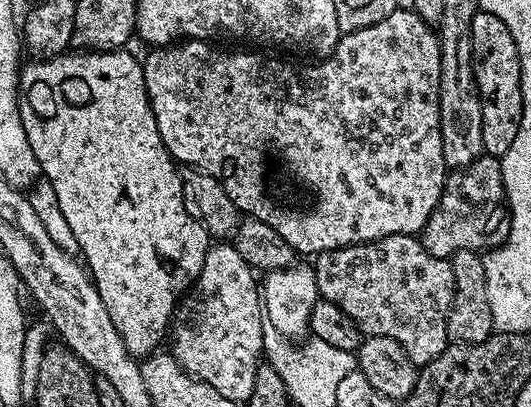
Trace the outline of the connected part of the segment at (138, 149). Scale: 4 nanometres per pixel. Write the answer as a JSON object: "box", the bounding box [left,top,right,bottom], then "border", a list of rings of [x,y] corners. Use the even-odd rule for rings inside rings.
{"box":[21,51,212,359],"border":[[[115,51],[113,53],[89,52],[87,55],[63,55],[39,64],[38,74],[30,85],[30,90],[25,90],[24,100],[21,102],[22,122],[24,131],[28,135],[28,143],[32,143],[32,151],[38,160],[38,168],[44,174],[45,180],[52,183],[52,191],[56,191],[56,199],[60,203],[60,211],[64,211],[64,217],[68,219],[68,227],[72,227],[72,235],[78,240],[80,253],[84,258],[85,268],[88,270],[94,284],[96,284],[100,299],[123,340],[124,347],[135,359],[143,359],[162,340],[167,340],[168,330],[172,325],[172,318],[176,313],[176,306],[184,291],[189,290],[198,280],[200,271],[204,267],[206,253],[212,247],[212,238],[202,226],[201,221],[190,212],[185,199],[182,197],[182,178],[170,152],[164,147],[160,139],[160,131],[156,127],[154,112],[150,106],[150,97],[146,94],[146,84],[142,74],[142,61],[134,58],[127,51]]]}

